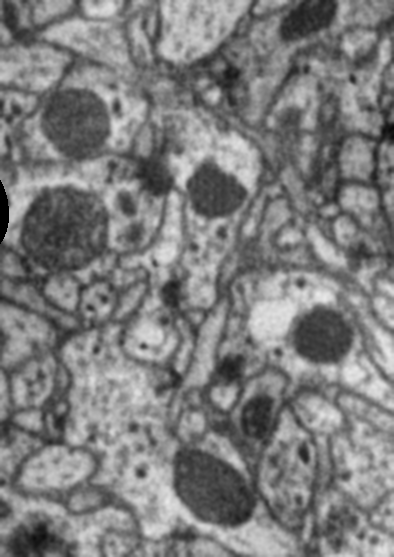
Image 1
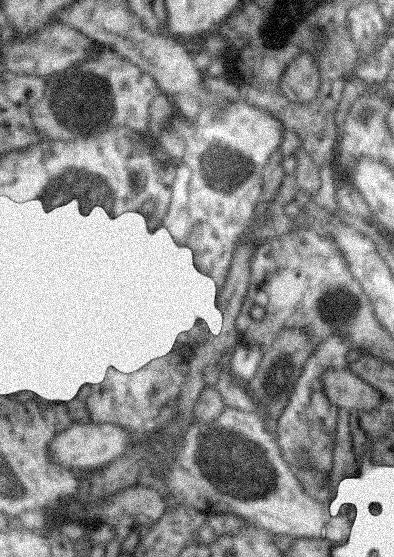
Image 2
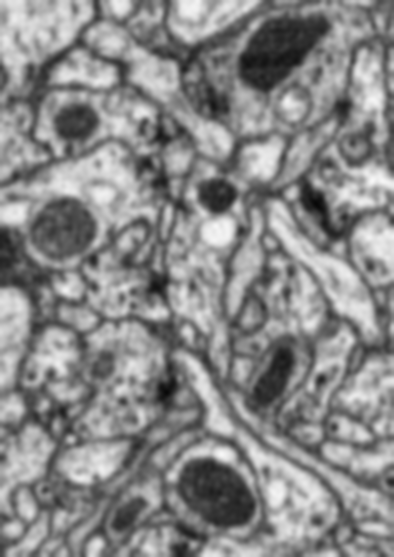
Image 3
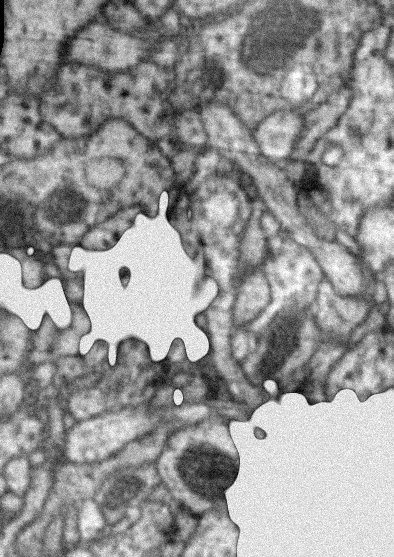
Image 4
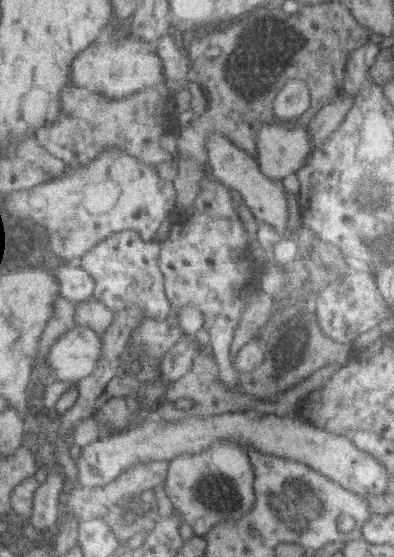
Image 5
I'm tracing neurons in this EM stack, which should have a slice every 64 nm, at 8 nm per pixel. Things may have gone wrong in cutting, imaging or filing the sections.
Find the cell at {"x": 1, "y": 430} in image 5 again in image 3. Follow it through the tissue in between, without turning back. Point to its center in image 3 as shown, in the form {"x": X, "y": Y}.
{"x": 11, "y": 409}

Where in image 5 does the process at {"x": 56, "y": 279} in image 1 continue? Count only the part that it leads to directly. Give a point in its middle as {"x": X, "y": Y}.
{"x": 78, "y": 286}

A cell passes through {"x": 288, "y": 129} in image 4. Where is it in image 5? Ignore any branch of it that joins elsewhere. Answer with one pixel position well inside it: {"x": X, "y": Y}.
{"x": 282, "y": 151}

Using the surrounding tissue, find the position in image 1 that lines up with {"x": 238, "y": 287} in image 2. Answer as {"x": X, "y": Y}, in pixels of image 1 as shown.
{"x": 224, "y": 313}

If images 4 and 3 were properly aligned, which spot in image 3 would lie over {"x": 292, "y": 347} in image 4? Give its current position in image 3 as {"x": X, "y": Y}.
{"x": 294, "y": 364}

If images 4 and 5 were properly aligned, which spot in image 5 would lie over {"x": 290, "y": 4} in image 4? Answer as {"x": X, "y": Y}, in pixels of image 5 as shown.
{"x": 282, "y": 22}

